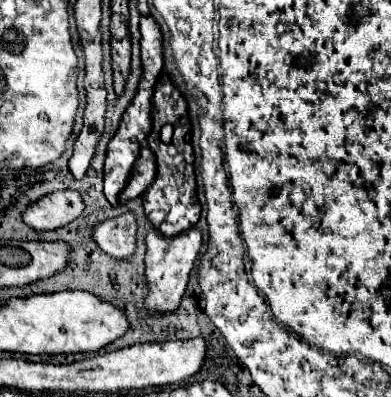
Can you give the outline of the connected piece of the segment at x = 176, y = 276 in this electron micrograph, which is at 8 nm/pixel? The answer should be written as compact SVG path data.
M152 229L146 237L146 285L148 285L148 295L144 297L144 307L150 313L172 313L178 309L180 299L184 295L188 275L194 267L196 255L202 245L202 233L198 229L188 229L176 237L162 237L156 229Z

